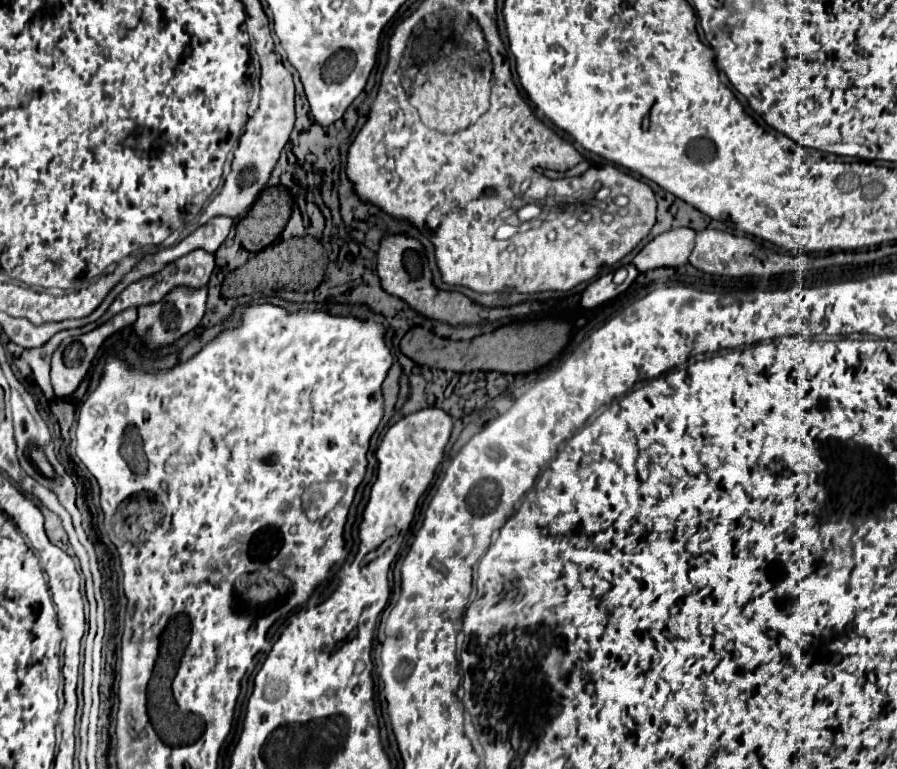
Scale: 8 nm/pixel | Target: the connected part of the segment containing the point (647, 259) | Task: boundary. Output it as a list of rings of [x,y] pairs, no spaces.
[[[676,228],[660,234],[648,242],[634,258],[638,272],[662,268],[662,266],[682,266],[688,262],[688,256],[694,248],[696,232],[690,228]]]

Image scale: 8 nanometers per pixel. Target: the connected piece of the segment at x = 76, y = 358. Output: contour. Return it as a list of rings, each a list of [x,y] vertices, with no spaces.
[[[130,308],[130,312],[122,312],[122,314],[114,316],[104,326],[100,326],[100,328],[88,332],[88,334],[82,334],[82,336],[76,336],[76,338],[66,338],[58,346],[58,350],[54,352],[54,356],[52,356],[52,386],[54,386],[56,398],[66,398],[66,396],[74,394],[76,388],[80,386],[80,382],[84,380],[84,376],[88,374],[88,370],[92,366],[92,360],[96,358],[96,352],[100,350],[100,346],[104,344],[104,340],[110,338],[112,334],[120,332],[122,328],[132,326],[134,322],[136,322],[136,308]]]

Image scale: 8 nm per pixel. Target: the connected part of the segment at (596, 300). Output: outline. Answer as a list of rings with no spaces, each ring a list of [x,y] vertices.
[[[630,264],[626,270],[628,270],[628,278],[626,278],[620,286],[616,286],[616,284],[612,282],[612,274],[600,276],[598,280],[590,282],[588,288],[582,292],[580,306],[586,308],[586,310],[592,310],[592,308],[596,308],[596,306],[600,306],[600,304],[604,304],[604,302],[616,298],[618,294],[622,294],[622,292],[632,284],[632,280],[638,276],[638,272],[636,272],[636,268],[634,268],[632,264]]]

